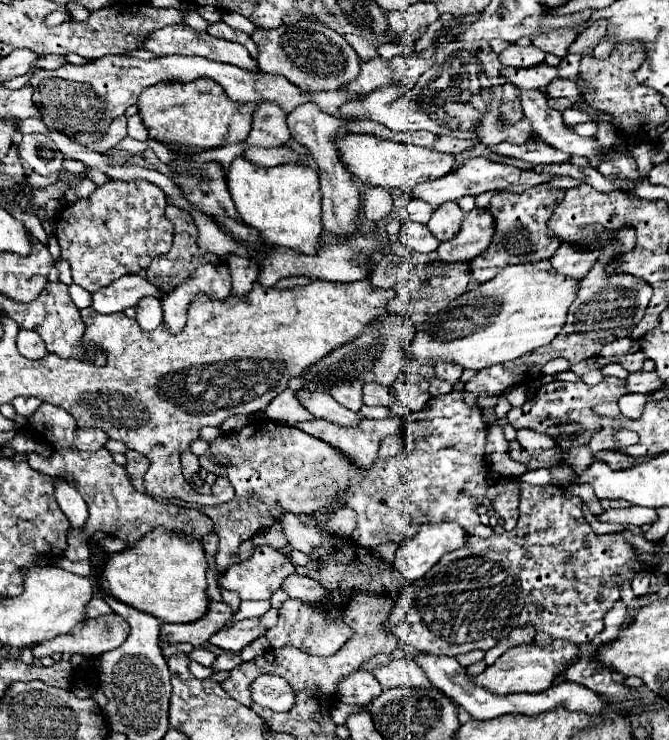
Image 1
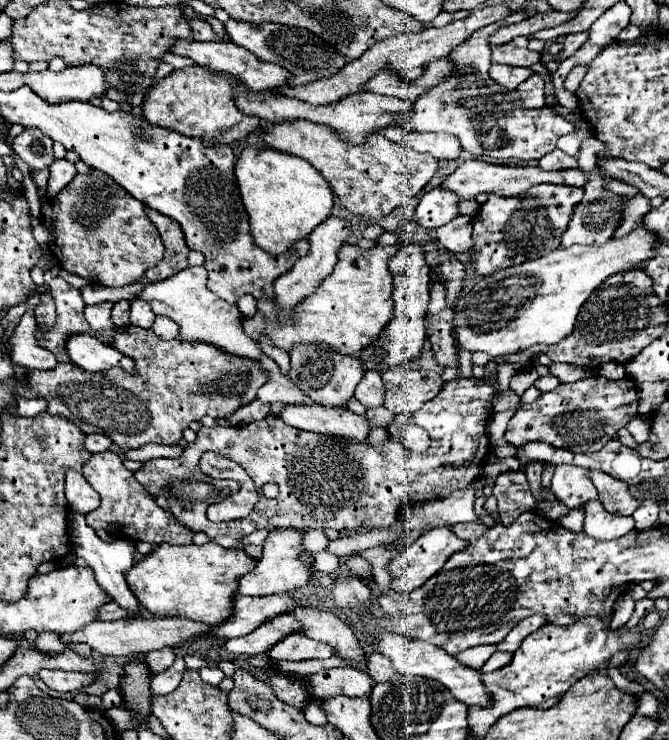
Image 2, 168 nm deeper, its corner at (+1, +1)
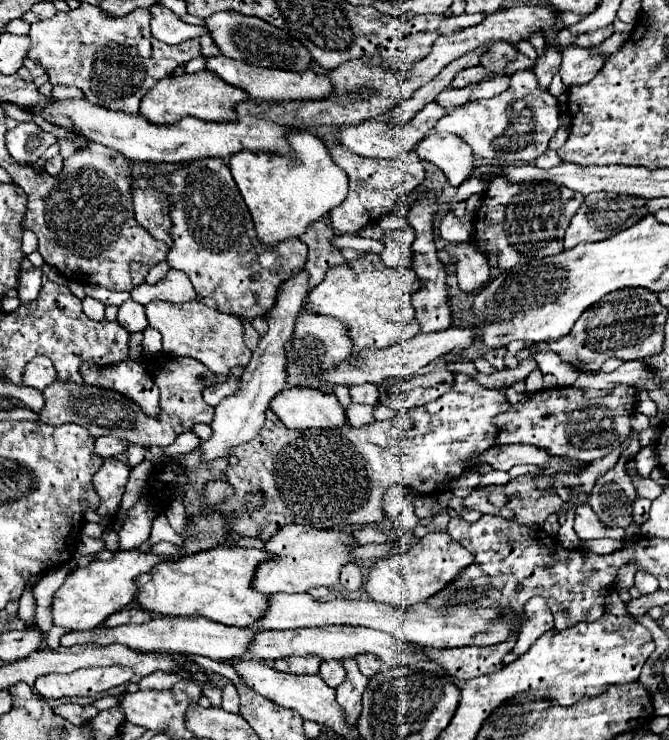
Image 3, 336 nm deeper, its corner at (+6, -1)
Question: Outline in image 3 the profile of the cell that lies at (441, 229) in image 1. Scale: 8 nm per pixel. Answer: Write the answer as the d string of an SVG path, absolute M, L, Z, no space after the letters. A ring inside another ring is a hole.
M467 240L453 244L453 252L457 256L457 278L463 292L473 292L487 284L491 268L487 264L487 258L473 248L473 242Z

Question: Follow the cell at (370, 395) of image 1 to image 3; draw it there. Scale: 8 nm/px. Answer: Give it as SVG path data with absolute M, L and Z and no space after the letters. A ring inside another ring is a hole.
M375 384L351 386L349 392L351 392L351 400L353 400L355 404L371 404L371 406L377 404L377 396L379 396L379 392L377 392L377 386L375 386Z

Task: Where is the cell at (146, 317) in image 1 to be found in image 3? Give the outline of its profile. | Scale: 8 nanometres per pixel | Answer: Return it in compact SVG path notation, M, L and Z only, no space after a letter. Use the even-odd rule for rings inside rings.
M127 300L119 306L119 314L117 314L117 322L129 332L143 332L149 324L147 324L147 316L145 316L145 306L135 302L135 300Z

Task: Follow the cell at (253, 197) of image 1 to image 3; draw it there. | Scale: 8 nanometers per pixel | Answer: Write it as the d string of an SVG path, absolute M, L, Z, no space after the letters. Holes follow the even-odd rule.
M293 131L293 134L289 136L289 144L291 144L292 150L297 152L299 156L299 164L291 164L289 158L285 156L277 156L277 154L265 154L265 152L247 152L247 150L241 150L237 154L231 156L231 162L229 162L229 168L231 168L231 174L237 182L237 188L253 216L253 224L255 224L255 232L257 232L257 238L263 246L273 246L273 244L279 244L287 238L297 238L301 236L309 224L321 220L333 206L339 206L345 196L347 196L347 176L343 172L343 168L339 168L333 158L329 156L329 150L325 148L323 140L313 136L308 131Z

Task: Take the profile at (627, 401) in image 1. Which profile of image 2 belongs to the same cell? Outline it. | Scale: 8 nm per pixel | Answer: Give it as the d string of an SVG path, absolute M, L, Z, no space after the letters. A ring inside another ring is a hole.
M636 416L632 422L628 422L628 432L636 438L636 442L638 444L644 444L646 440L648 440L648 434L650 434L650 426L640 418L640 416Z

